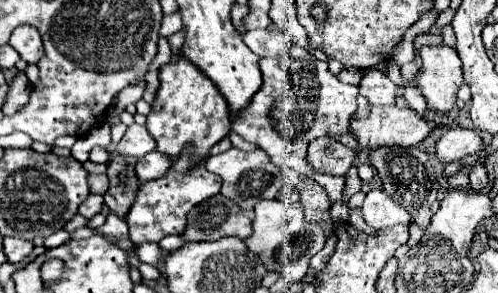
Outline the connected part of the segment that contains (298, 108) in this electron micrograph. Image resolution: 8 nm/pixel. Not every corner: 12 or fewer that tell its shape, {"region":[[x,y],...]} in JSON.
{"region":[[303,47],[263,57],[233,131],[333,203],[345,179],[311,171],[309,141],[347,133],[359,89]]}

